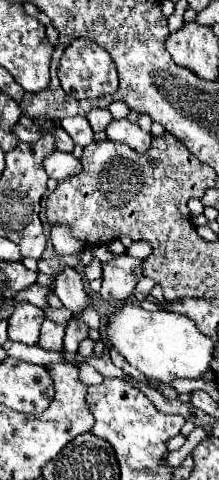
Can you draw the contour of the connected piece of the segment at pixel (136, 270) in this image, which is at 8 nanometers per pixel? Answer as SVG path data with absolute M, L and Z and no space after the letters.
M125 253L109 263L103 263L101 297L115 307L127 303L127 299L135 293L137 283L145 277L143 261L145 259L135 259Z

